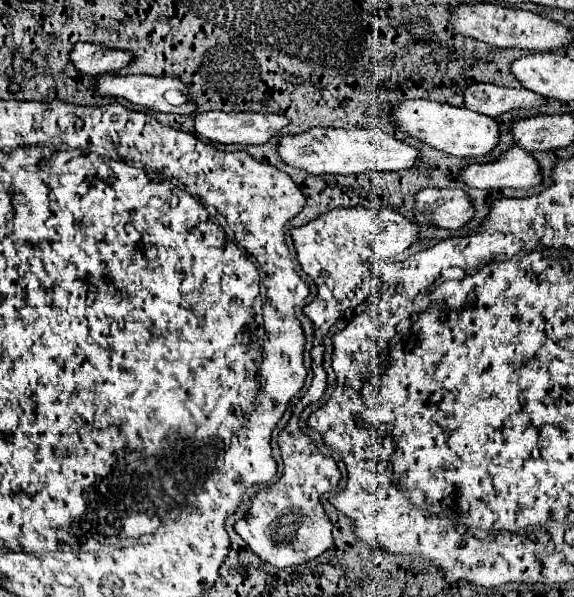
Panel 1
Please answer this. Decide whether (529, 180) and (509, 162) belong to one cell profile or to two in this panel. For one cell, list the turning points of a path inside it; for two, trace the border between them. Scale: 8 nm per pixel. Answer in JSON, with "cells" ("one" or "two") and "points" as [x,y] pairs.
{"cells":"one","points":[[514,177]]}

